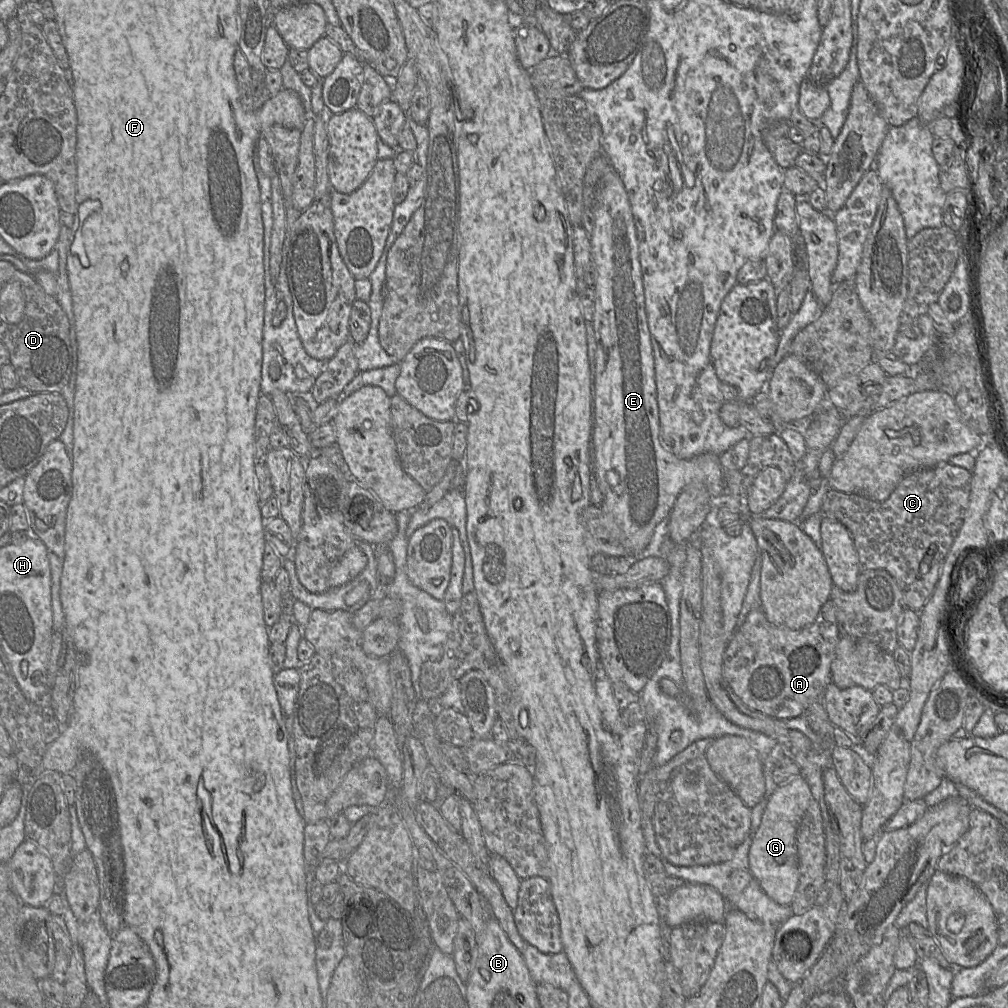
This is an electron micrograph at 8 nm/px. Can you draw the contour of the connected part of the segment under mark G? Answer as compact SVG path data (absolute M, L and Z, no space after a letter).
M802 775L792 779L787 784L778 785L772 795L768 798L761 823L752 835L752 843L748 854L748 869L767 896L780 905L791 905L798 886L799 869L796 835L801 819L812 798L808 782Z

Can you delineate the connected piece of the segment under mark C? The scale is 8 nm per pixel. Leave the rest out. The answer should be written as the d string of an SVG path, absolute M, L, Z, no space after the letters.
M950 462L940 463L905 476L883 502L828 489L821 511L823 516L836 519L850 532L859 558L859 572L886 570L896 581L907 607L920 612L935 589L943 562L962 527L969 504L971 478L971 472L962 467Z

